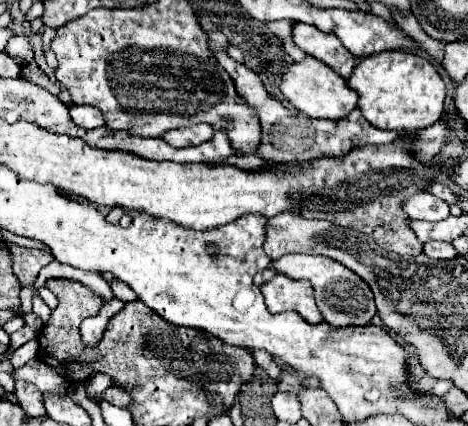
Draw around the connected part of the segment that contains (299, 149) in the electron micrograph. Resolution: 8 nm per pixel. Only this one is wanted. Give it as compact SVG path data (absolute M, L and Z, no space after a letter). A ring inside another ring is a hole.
M225 52L215 54L217 62L227 70L227 74L233 78L237 94L243 98L243 102L255 110L259 122L261 122L261 144L257 148L257 156L263 160L275 160L275 162L307 162L311 158L317 156L341 156L345 152L349 152L351 148L359 148L359 146L381 146L385 142L391 142L393 138L397 138L397 132L383 132L377 130L375 126L371 126L363 116L361 110L353 110L345 120L339 122L329 122L329 120L309 120L305 116L301 116L295 108L285 108L281 102L277 102L273 96L267 94L267 90L263 88L261 78L251 72L249 68L245 68L241 62L231 60Z

